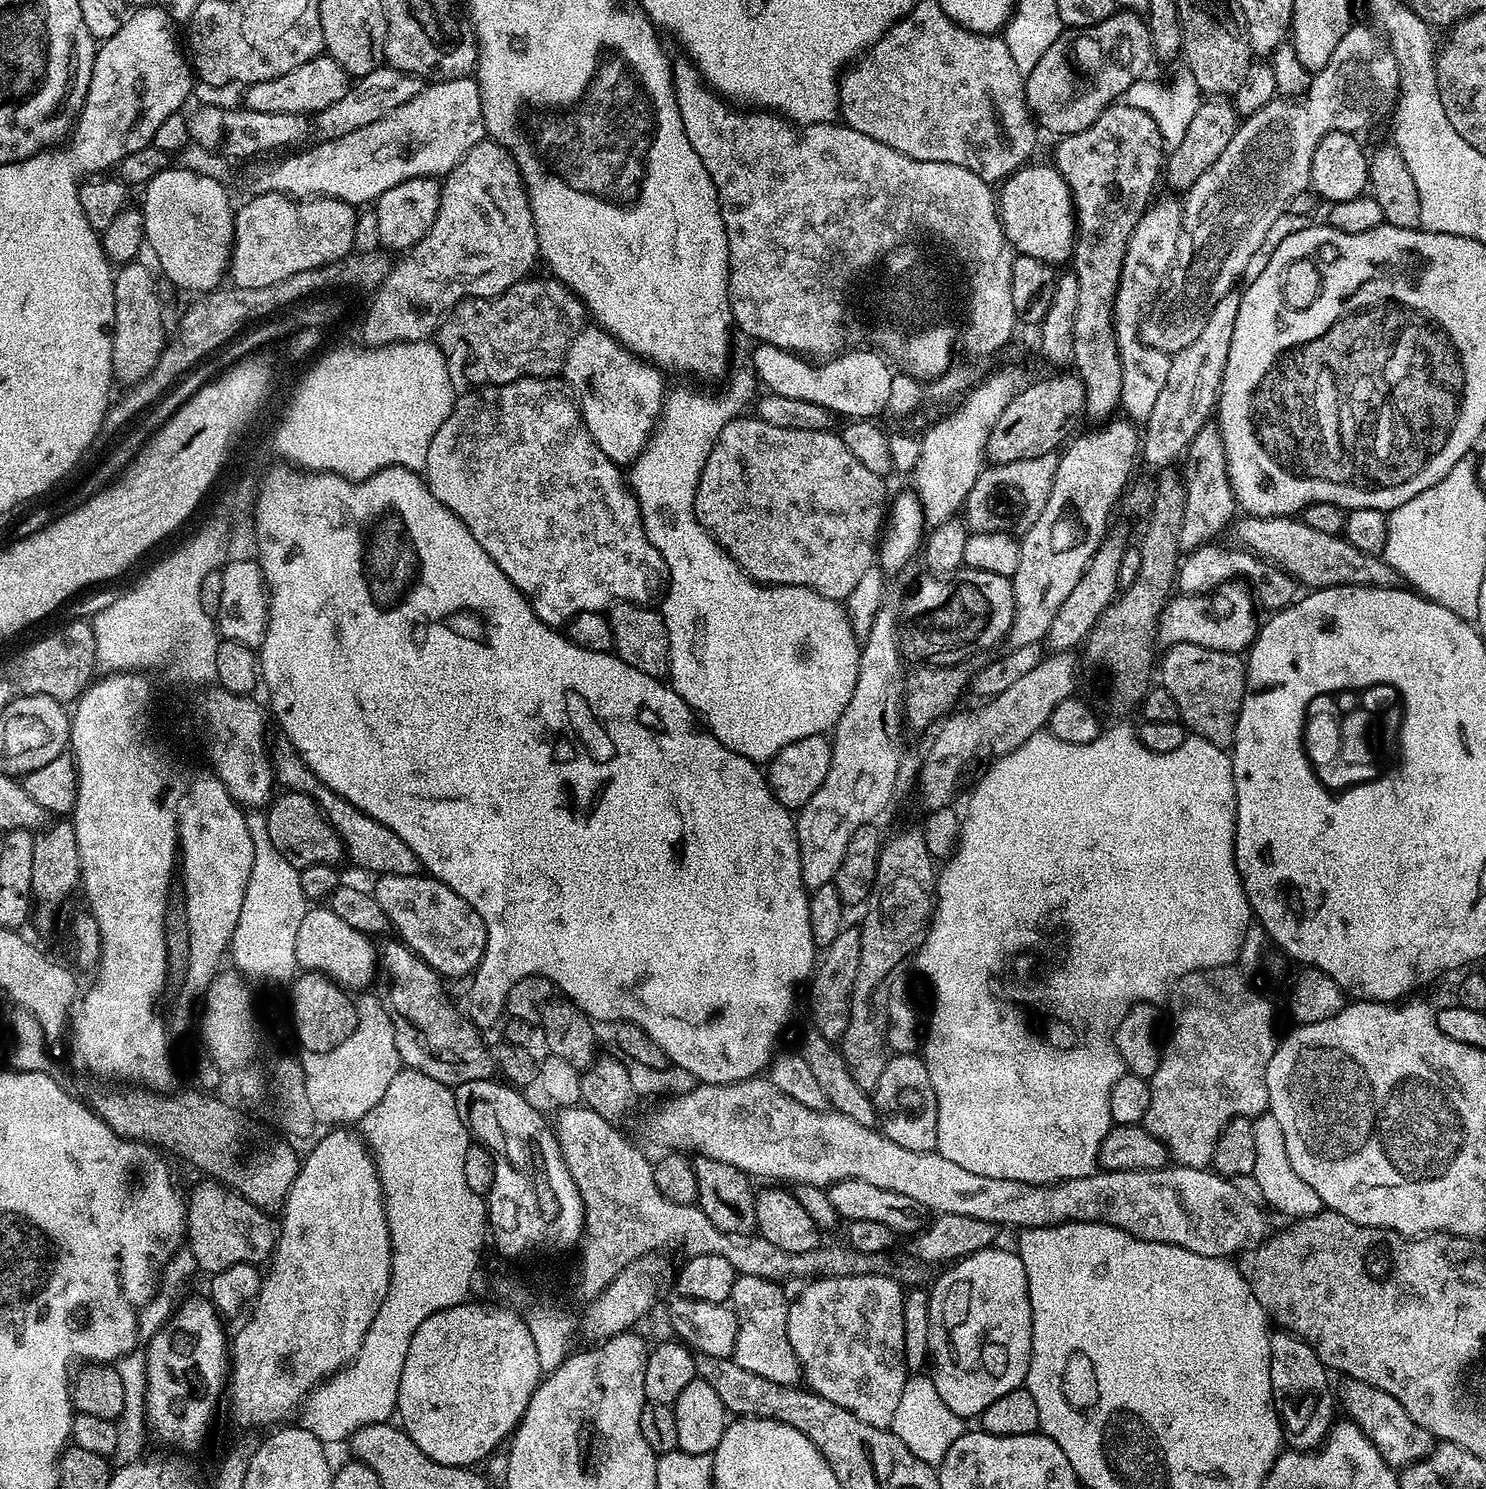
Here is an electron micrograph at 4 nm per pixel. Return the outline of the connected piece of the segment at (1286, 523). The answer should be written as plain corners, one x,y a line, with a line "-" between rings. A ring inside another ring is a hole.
1249,516
1244,520
1237,519
1234,524
1236,528
1236,540
1241,549
1256,553
1257,556
1276,564
1279,568
1289,572
1301,585
1309,584
1309,589
1333,588
1334,586
1346,586
1347,584
1365,584
1371,588
1398,588
1402,581
1399,574
1385,562
1383,556
1366,554
1354,547
1343,535
1331,536
1319,533
1312,529
1303,519
1290,516

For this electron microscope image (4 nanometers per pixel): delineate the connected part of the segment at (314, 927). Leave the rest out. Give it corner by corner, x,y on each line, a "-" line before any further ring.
312,906
299,925
295,956
301,969
320,972
341,987
353,990
366,985
373,976
375,979
378,952
371,942
369,935
346,924
328,906

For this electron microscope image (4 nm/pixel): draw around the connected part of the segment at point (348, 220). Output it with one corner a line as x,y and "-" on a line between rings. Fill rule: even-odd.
262,192
253,195
253,200
248,200
244,205
235,209
236,226
234,228
234,242
232,243
232,263
230,265
230,280
235,287
266,287
274,286
275,283
288,279
292,274
299,274
304,270
314,270
316,267
326,266
336,260
340,260
353,251
354,232
356,230
356,219
358,212
353,205
344,200
330,200
327,198
304,198
296,199
284,196
281,192

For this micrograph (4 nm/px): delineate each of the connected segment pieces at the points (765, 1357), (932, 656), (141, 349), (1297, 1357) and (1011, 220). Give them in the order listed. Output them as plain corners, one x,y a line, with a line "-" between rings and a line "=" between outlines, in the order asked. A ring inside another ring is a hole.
737,1275
730,1297
730,1308
736,1325
731,1359
754,1374
762,1374
762,1378
770,1378
770,1382
796,1386
801,1383
802,1372
794,1363
788,1346
786,1318
789,1301
784,1300
780,1288
779,1283
757,1276
=
965,567
951,577
941,578
931,574
913,590
902,604
902,619
898,625
898,639
903,651
917,656
920,662
928,666
947,666
967,661
967,656
975,652
984,652
996,643
1003,641
1014,622
1014,606
1016,595
1012,589
1012,581
1002,574
986,574
986,570
974,570
=
141,262
123,265
115,273
114,302
116,313
112,323
112,375
124,386
135,386
143,382
160,361
164,353
164,308
160,305
160,288
156,285
157,273
=
1273,1331
1269,1335
1268,1345
1272,1351
1272,1404
1276,1408
1276,1415
1280,1417
1283,1439
1289,1449
1297,1452
1319,1449
1327,1441
1334,1423
1332,1400
1327,1392
1329,1373
1308,1343
1293,1336
1291,1332
=
1029,162
1023,168
1016,169
1003,181
998,192
998,211
1004,236
1011,242
1013,249
1021,256
1038,258
1053,266
1064,266
1073,259
1073,248
1077,236
1077,211
1073,203
1072,192
1062,174
1051,163
1036,164

